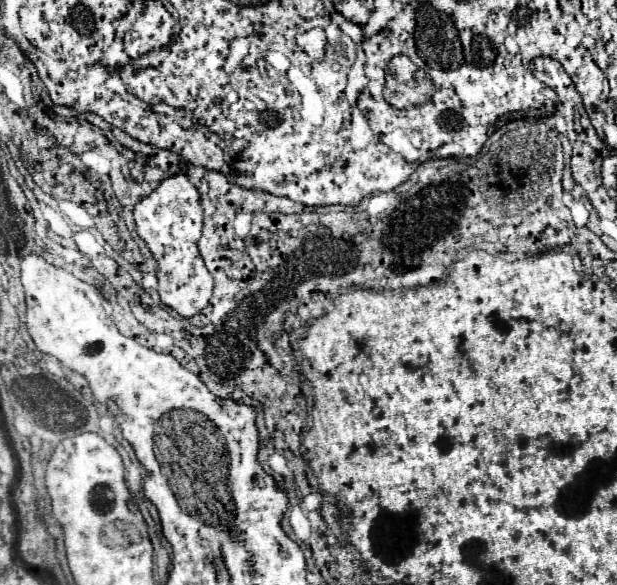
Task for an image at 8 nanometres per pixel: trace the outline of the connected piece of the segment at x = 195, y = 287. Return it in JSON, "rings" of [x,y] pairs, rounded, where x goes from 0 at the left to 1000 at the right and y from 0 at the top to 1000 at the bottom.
{"rings":[[[288,299],[263,309],[256,323],[217,354],[224,402],[253,443],[259,515],[295,542],[321,538],[337,521],[347,494],[344,470],[337,467],[318,419],[327,402],[327,368],[331,357],[324,347],[324,330],[311,313],[305,320],[305,303],[288,306]]]}

